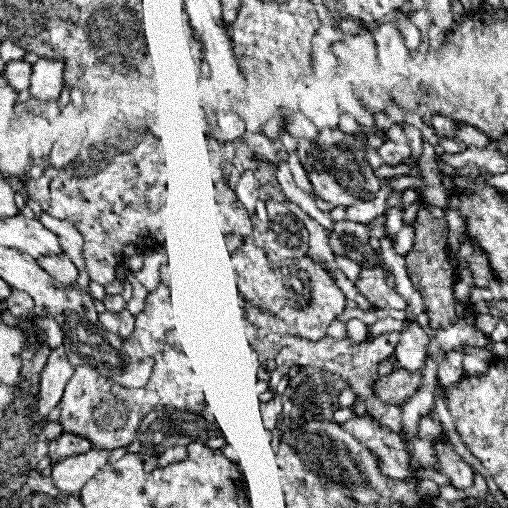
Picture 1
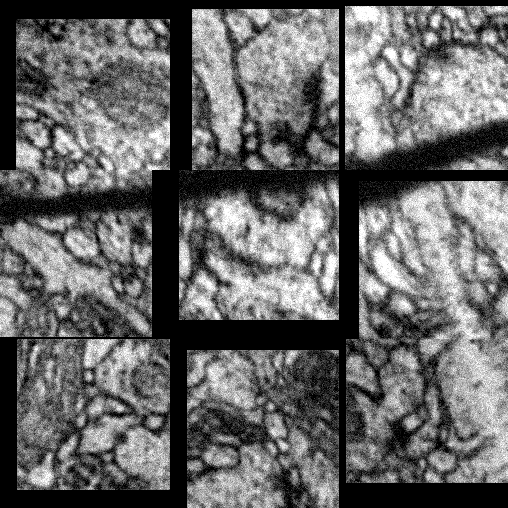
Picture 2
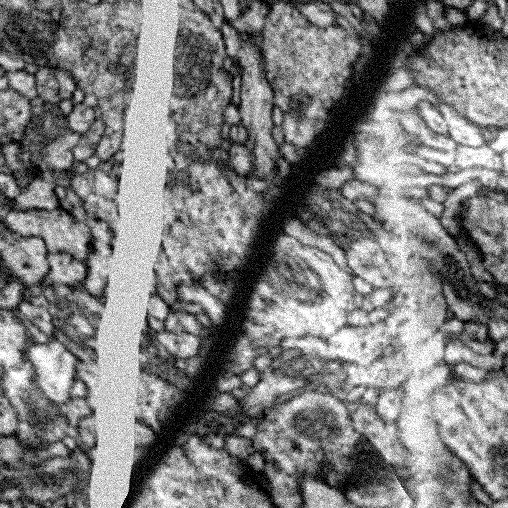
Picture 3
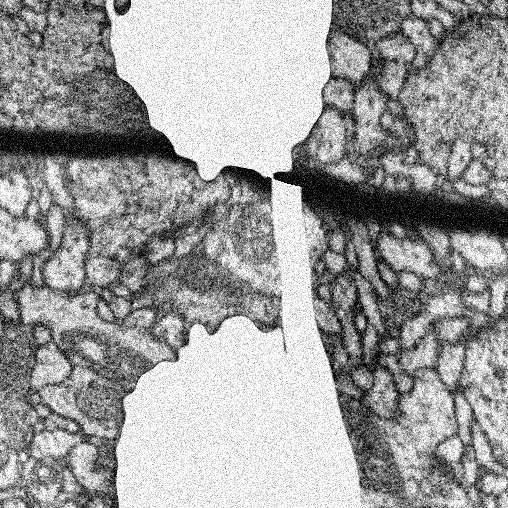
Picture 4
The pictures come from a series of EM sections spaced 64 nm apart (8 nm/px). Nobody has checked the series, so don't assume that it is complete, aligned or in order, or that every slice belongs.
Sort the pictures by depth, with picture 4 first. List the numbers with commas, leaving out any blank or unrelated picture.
4, 2, 1, 3

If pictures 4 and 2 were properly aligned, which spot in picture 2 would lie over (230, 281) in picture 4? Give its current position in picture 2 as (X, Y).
(243, 245)

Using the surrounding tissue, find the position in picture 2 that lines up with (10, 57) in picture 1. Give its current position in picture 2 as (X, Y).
(20, 118)

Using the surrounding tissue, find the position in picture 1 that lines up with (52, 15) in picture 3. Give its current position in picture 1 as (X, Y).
(46, 1)

